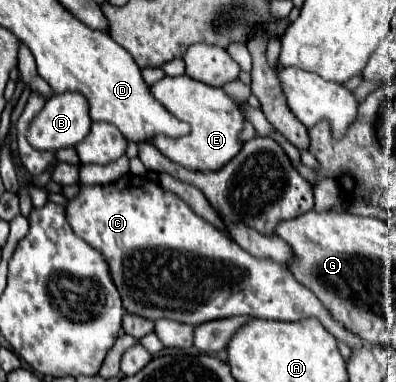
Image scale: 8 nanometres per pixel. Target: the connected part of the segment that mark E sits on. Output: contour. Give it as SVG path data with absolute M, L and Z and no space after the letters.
M184 74L176 78L164 76L162 80L158 80L158 84L150 86L150 92L172 116L190 124L188 136L180 138L156 136L150 140L164 156L190 170L218 170L240 152L242 144L238 140L238 134L242 130L244 116L238 108L234 108L236 104L226 96L222 88L212 88L208 84L190 80Z

